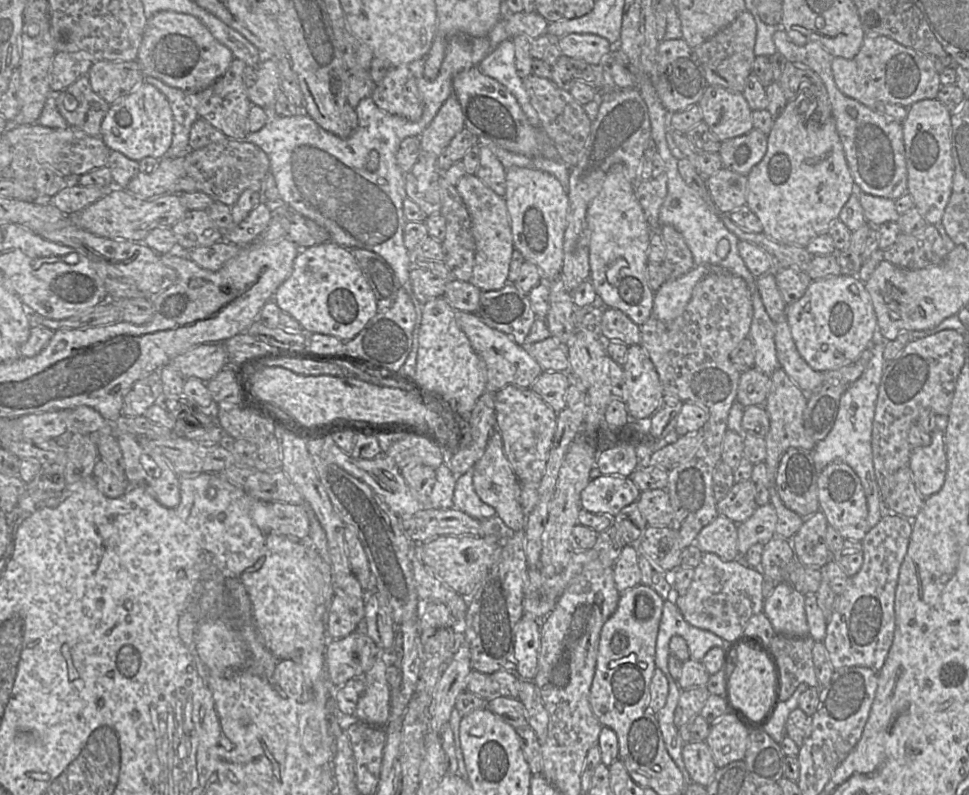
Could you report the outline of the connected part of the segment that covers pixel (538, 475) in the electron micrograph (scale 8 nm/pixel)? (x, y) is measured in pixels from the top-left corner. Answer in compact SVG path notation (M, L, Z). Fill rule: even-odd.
M514 385L494 393L495 430L500 432L504 453L521 484L538 485L544 475L557 427L557 413L530 388Z

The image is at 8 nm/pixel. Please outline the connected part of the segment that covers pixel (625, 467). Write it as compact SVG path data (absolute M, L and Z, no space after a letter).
M621 442L613 447L601 448L596 468L602 475L629 477L637 468L639 458L633 442Z

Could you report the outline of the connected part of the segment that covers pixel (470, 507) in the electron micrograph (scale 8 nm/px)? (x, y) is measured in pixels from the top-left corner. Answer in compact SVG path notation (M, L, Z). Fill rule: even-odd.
M472 469L456 478L453 508L477 519L487 519L496 515L495 509L484 503L476 494L473 487Z

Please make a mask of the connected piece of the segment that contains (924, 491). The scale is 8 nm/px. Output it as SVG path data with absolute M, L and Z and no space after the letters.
M936 429L931 433L930 445L912 448L908 468L917 491L924 499L940 491L947 472L943 431Z

